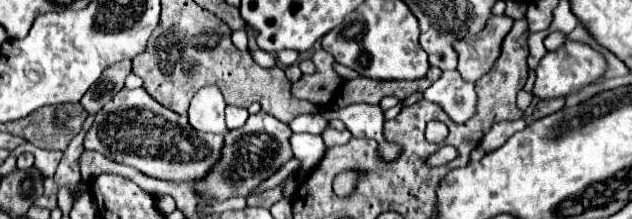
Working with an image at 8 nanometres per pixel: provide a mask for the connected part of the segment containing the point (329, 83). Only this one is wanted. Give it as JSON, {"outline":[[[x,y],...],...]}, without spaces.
{"outline":[[[320,49],[312,55],[312,61],[314,61],[318,73],[302,75],[300,81],[296,81],[292,85],[292,93],[298,99],[306,99],[306,101],[312,101],[318,105],[332,103],[336,91],[342,85],[338,73],[332,69],[334,59],[332,59],[332,55],[328,55],[326,51]]]}

